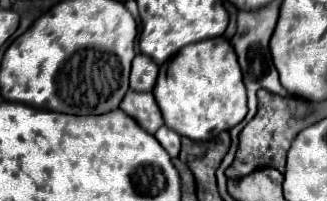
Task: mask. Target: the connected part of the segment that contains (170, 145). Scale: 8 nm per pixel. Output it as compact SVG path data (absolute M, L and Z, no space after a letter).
M161 126L161 128L157 130L155 138L159 140L159 144L167 150L167 154L169 154L171 158L177 158L179 150L181 150L181 136L179 136L175 130L171 130L171 128L167 128L167 126Z

